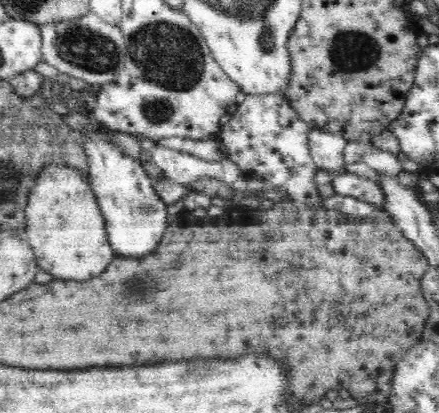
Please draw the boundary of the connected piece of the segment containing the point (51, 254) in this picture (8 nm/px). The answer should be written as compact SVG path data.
M47 165L36 177L36 183L29 192L27 205L24 208L26 225L22 233L36 254L38 266L57 279L87 281L101 275L107 269L107 265L114 260L115 253L108 242L105 220L89 178L79 169L64 165Z

